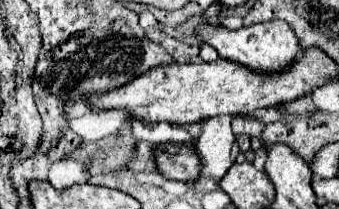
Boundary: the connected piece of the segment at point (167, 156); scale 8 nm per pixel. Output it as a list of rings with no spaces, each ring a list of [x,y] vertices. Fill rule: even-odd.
[[[165,143],[155,151],[155,159],[161,175],[173,181],[189,183],[201,173],[201,159],[193,147]]]

